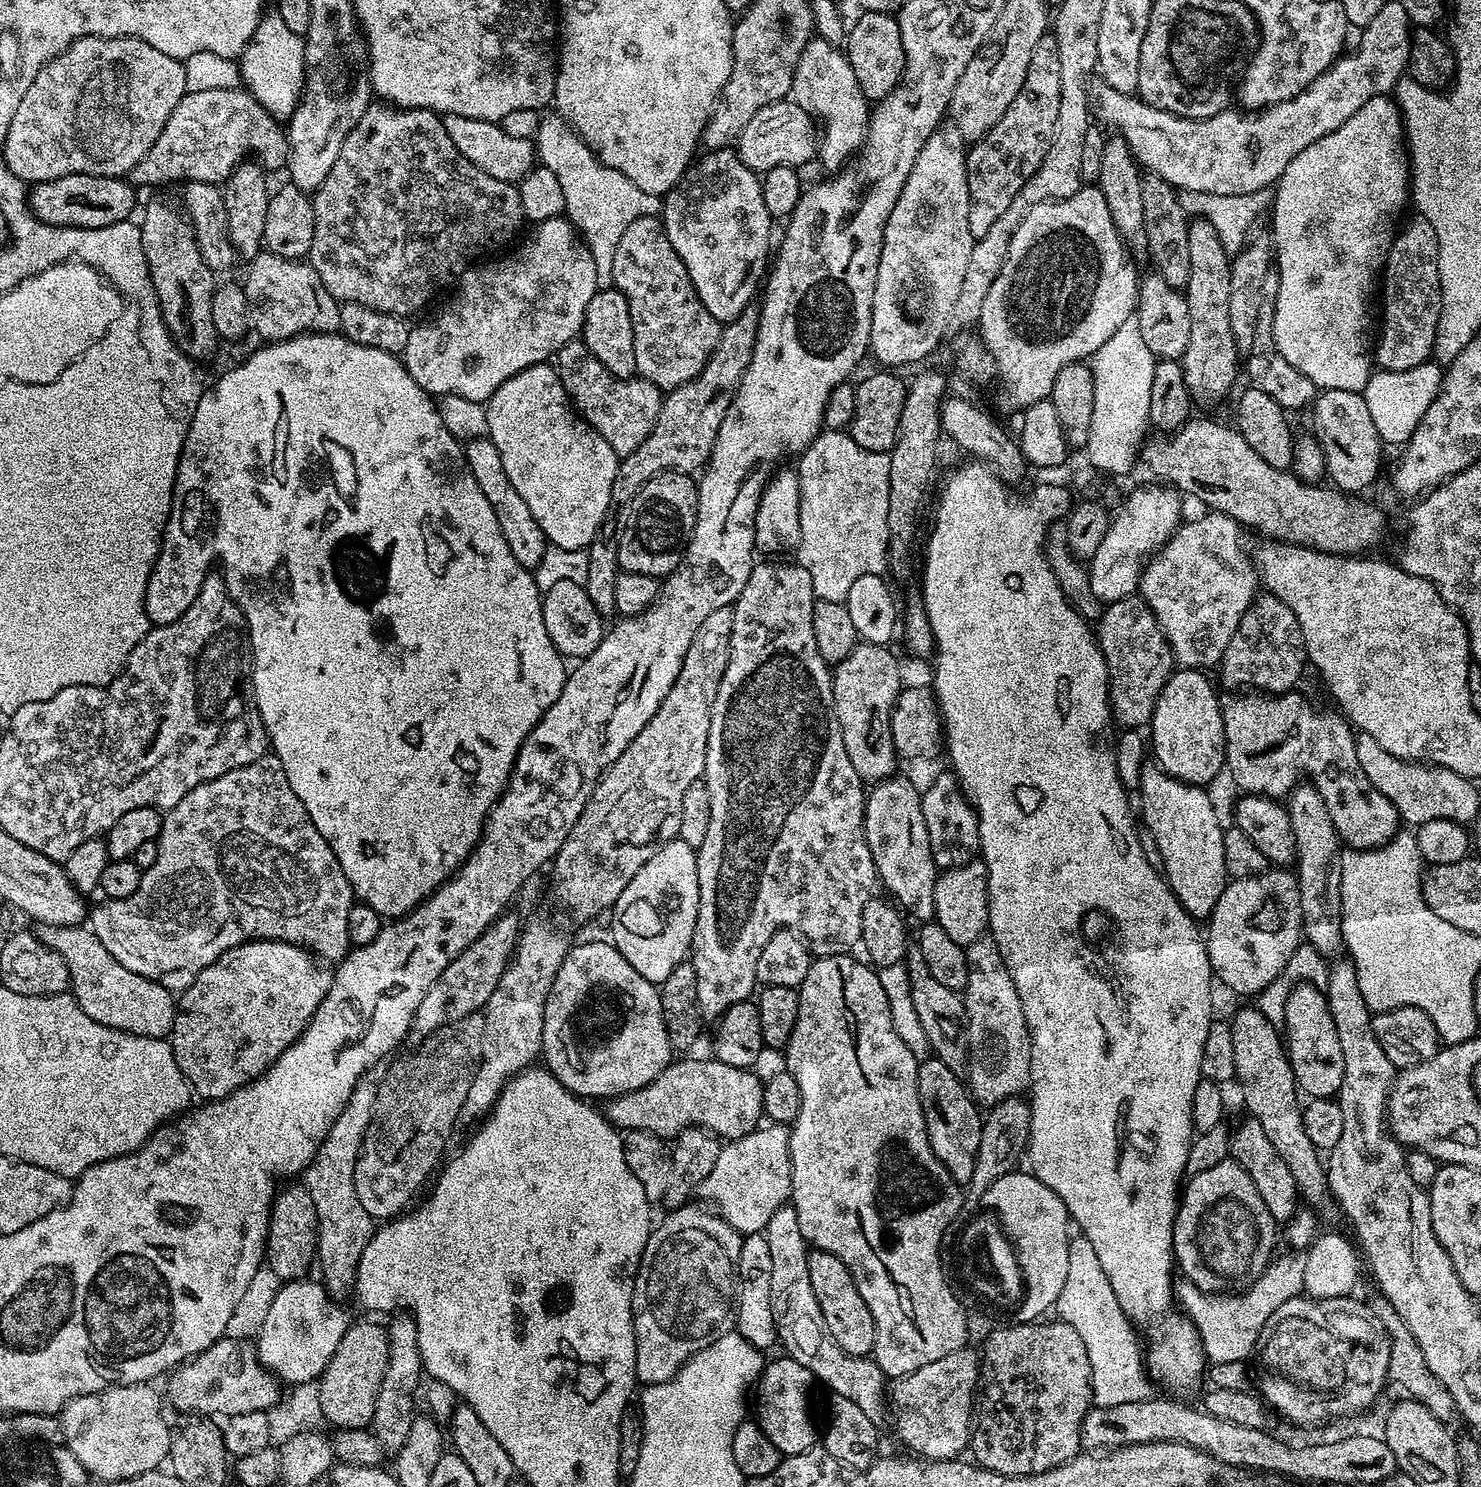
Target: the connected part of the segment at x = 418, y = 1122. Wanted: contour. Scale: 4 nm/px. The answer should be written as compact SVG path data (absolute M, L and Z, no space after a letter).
M476 1016L455 1020L430 1034L415 1047L409 1056L401 1060L393 1059L393 1064L388 1068L388 1077L379 1081L374 1118L364 1135L360 1157L356 1159L354 1190L358 1190L358 1202L362 1202L362 1210L366 1210L366 1214L370 1214L376 1222L387 1222L399 1217L409 1207L407 1204L417 1199L416 1191L424 1183L427 1185L437 1171L441 1163L440 1155L452 1136L452 1127L457 1127L462 1102L466 1102L466 1093L470 1091L470 1082L474 1082L476 1077L476 1066L482 1054L480 1024Z

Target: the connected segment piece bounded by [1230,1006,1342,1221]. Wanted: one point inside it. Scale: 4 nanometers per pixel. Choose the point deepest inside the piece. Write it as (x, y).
(1263, 1070)

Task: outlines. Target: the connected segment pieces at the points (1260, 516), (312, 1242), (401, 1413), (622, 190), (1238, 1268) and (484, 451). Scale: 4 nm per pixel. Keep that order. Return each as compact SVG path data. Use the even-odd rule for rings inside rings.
M1189 418L1188 421L1186 421L1186 423L1176 432L1157 435L1155 437L1157 440L1149 439L1147 443L1143 445L1142 464L1145 464L1145 466L1148 467L1158 479L1160 479L1157 481L1171 486L1177 493L1183 494L1185 497L1187 497L1186 495L1193 496L1194 499L1201 500L1204 504L1209 504L1207 507L1211 509L1211 511L1220 512L1224 516L1229 516L1231 520L1236 521L1237 524L1243 526L1245 529L1257 528L1257 530L1264 535L1264 538L1271 538L1276 542L1299 544L1306 548L1314 548L1317 552L1333 552L1335 556L1360 556L1361 554L1371 553L1368 551L1370 551L1371 548L1383 538L1384 527L1387 526L1388 520L1384 517L1382 509L1375 508L1374 505L1367 504L1366 501L1360 500L1364 498L1357 498L1355 495L1345 494L1332 486L1327 486L1328 488L1320 488L1324 486L1317 486L1315 483L1305 482L1291 471L1270 466L1268 462L1263 461L1262 458L1258 458L1258 454L1254 454L1254 450L1250 450L1250 442L1246 442L1246 438L1242 438L1242 434L1236 431L1235 427L1228 426L1228 428L1226 428L1216 420L1196 419L1197 418Z
M292 1182L289 1188L281 1187L272 1202L272 1216L268 1220L268 1243L266 1245L266 1264L272 1267L277 1281L299 1280L309 1275L308 1267L317 1259L316 1236L318 1214L314 1210L314 1198L310 1198L303 1183Z
M396 1314L389 1320L392 1321L387 1321L386 1327L390 1342L390 1354L388 1355L386 1374L382 1378L382 1386L378 1390L378 1398L374 1402L374 1418L370 1428L375 1433L383 1451L388 1454L396 1454L407 1441L407 1434L410 1433L410 1426L414 1419L412 1407L416 1404L412 1395L415 1394L416 1387L420 1384L422 1365L416 1321L408 1314Z
M551 115L541 119L534 137L539 163L558 177L566 197L567 219L580 233L580 239L590 250L590 258L594 258L594 270L598 270L597 289L613 287L614 250L618 250L618 241L626 234L630 222L661 211L661 197L646 194L646 190L634 186L626 174L618 174L618 170L603 164L563 116Z
M1229 1158L1183 1185L1172 1227L1174 1260L1179 1271L1184 1271L1183 1279L1194 1282L1203 1292L1239 1294L1267 1273L1277 1251L1276 1228L1278 1222L1262 1202L1254 1178Z
M488 436L477 440L469 440L463 445L464 457L470 466L470 474L474 474L474 482L478 482L478 490L486 494L486 502L498 517L498 526L502 526L502 538L506 538L506 546L510 546L514 558L523 568L535 570L538 562L542 562L542 554L546 554L549 543L544 536L542 526L538 526L538 518L530 514L530 506L522 502L522 494L514 490L510 477L506 475L506 466L502 466L502 454L498 454L498 446Z

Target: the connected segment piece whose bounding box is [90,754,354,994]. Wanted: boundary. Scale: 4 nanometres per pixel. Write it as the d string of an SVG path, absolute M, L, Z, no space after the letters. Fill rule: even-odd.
M265 754L246 766L231 768L226 774L190 790L190 794L186 794L186 798L182 798L178 806L167 809L156 844L157 858L149 869L143 871L144 877L138 890L134 890L134 894L130 894L130 898L125 900L105 899L104 904L90 912L90 930L98 938L98 942L102 942L102 946L106 946L106 950L110 950L110 954L114 954L114 958L118 958L122 966L126 966L126 970L134 970L134 974L142 974L142 978L150 978L169 992L179 994L196 981L198 974L202 974L202 970L206 970L210 962L214 962L226 950L245 944L247 940L281 940L287 944L297 944L299 948L308 949L321 961L339 962L348 955L348 915L354 903L352 887L346 874L342 874L342 866L338 866L334 850L330 850L326 838L318 834L318 826L310 822L310 814L306 814L302 798L294 794L289 780L286 779L286 770L282 770L282 762L275 754Z

